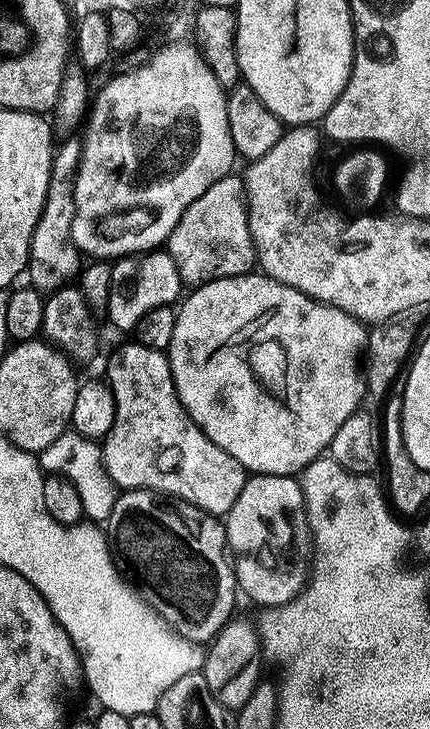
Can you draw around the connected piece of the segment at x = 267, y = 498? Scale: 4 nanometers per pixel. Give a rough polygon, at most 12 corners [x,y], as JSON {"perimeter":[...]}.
{"perimeter":[[296,476],[245,479],[223,517],[239,591],[304,591],[314,533]]}

